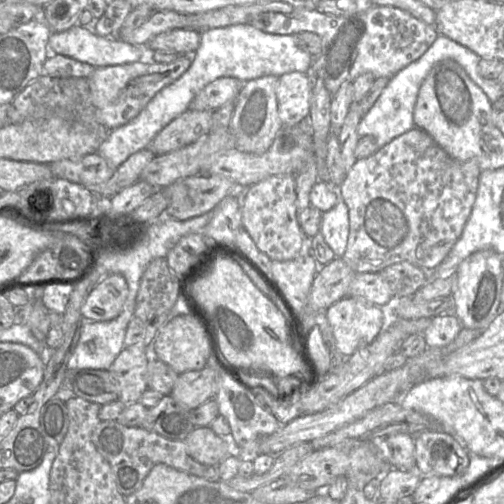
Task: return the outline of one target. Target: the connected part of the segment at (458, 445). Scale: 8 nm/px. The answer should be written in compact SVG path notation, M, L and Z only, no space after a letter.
M442 430L420 431L414 437L416 471L421 477L450 477L469 456L461 441Z

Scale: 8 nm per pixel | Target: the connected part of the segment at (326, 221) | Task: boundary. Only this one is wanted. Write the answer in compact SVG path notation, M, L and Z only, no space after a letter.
M340 195L336 205L329 211L322 213L320 233L334 252L335 257L342 258L348 243L349 211Z

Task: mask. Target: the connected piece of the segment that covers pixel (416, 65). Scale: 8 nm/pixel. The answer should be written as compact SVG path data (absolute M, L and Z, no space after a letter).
M438 34L433 44L419 59L410 63L391 77L388 85L383 89L372 108L362 116L357 127L358 136L374 136L380 149L394 138L411 130L415 126L413 112L420 86L432 67L445 59L452 59L459 63L473 82L484 91L491 103L494 103L503 95L503 86L496 79L484 78L479 73L478 65L480 57L476 53L450 38Z

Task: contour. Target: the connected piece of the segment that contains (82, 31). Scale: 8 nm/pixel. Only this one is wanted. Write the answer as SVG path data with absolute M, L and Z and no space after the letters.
M79 24L62 31L51 32L49 47L57 54L88 63L94 67L113 66L138 62L142 56L141 48L118 37L102 37Z

